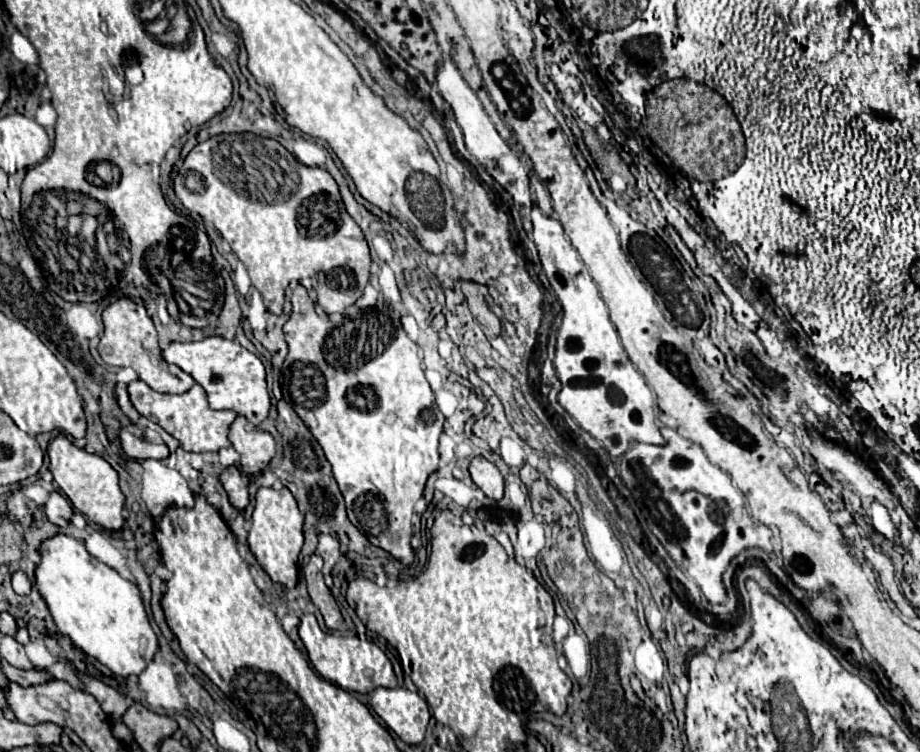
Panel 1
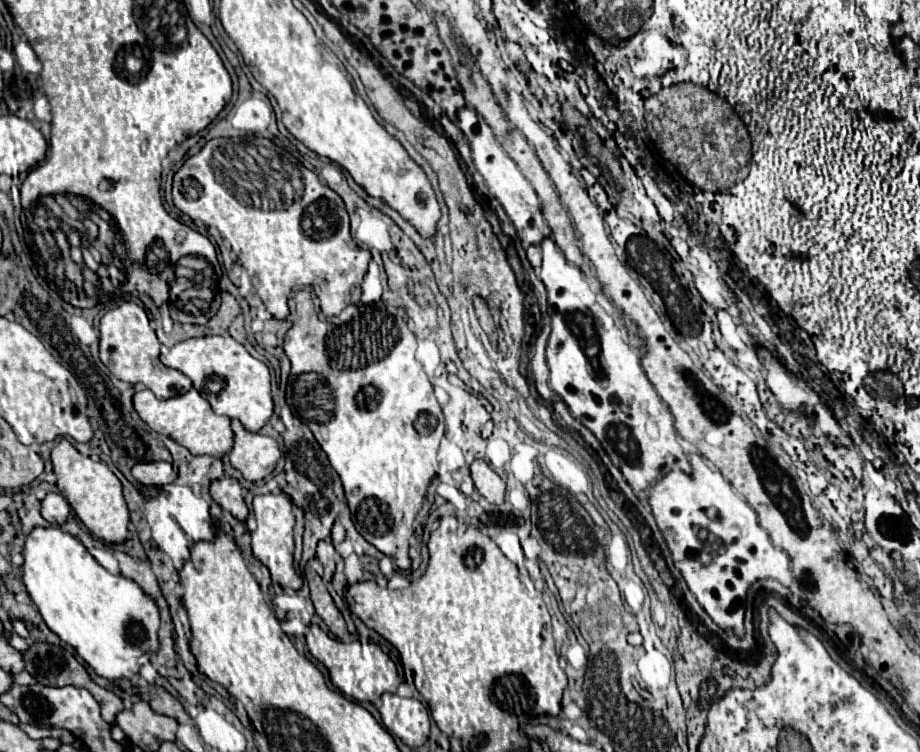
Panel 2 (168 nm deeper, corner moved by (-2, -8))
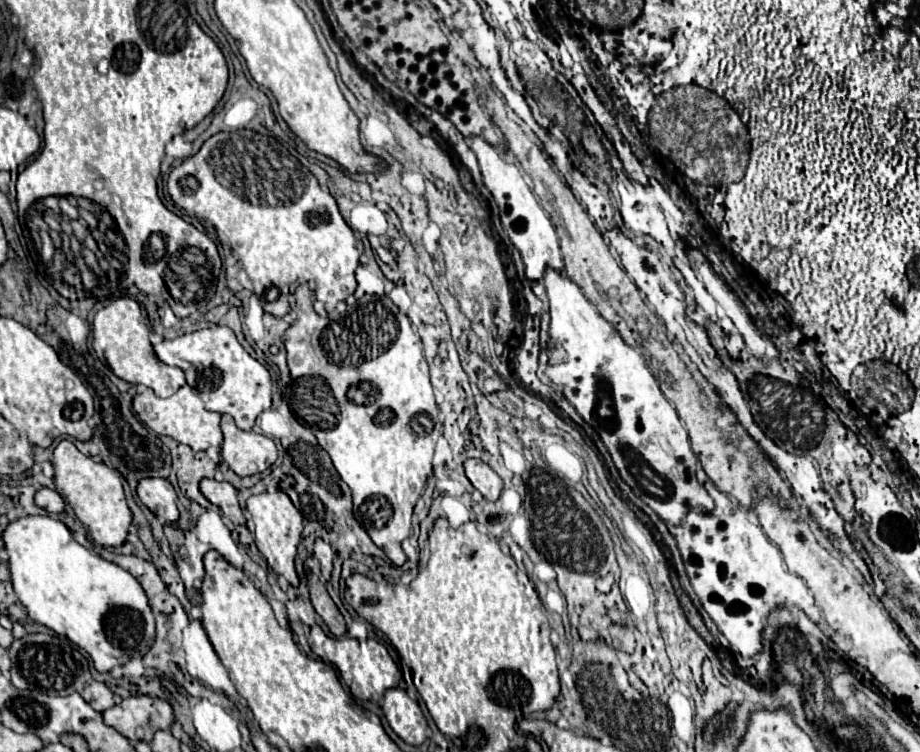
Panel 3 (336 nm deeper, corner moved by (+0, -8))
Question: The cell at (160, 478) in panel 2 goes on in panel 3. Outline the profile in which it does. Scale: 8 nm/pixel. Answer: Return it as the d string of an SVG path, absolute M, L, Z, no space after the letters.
M144 477L138 481L140 501L164 523L174 523L178 519L176 491L168 479L162 477Z

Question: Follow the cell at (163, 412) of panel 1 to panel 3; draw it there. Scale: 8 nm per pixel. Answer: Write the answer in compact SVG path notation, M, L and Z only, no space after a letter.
M184 385L180 387L172 397L156 397L154 391L146 389L144 393L134 397L134 411L138 415L138 419L152 431L156 431L158 435L166 435L172 437L188 447L192 447L194 451L206 451L208 447L220 447L222 445L222 429L220 429L220 415L206 411L204 403L200 401L200 397L194 393L192 387Z

